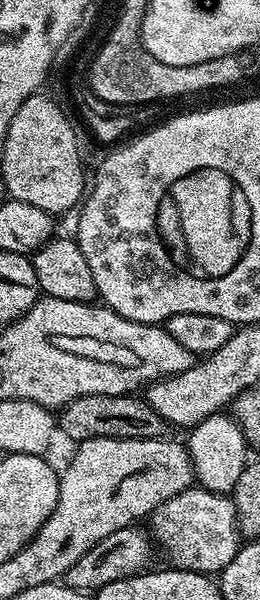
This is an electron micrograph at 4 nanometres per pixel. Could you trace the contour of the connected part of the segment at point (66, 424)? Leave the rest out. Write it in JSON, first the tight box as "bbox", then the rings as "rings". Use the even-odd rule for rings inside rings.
{"bbox":[58,394,165,440],"rings":[[[86,394],[74,398],[58,412],[58,427],[75,440],[93,440],[99,436],[119,440],[154,440],[165,435],[164,419],[150,405],[147,399],[136,394],[111,396],[110,394]]]}

